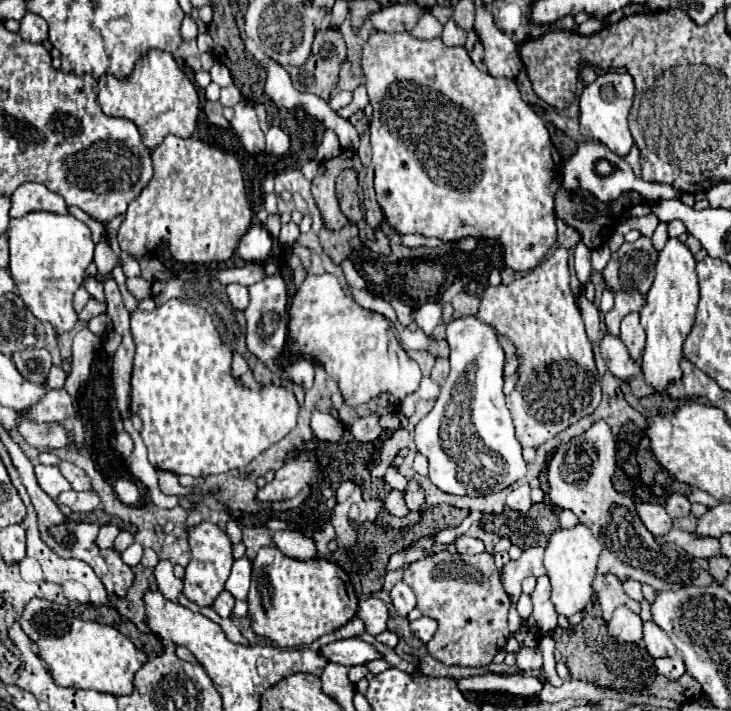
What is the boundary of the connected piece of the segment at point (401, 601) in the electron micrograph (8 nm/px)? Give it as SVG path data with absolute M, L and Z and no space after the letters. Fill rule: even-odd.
M404 581L394 585L394 589L390 591L390 597L392 597L394 611L400 617L406 617L416 607L416 595L414 595L414 591Z

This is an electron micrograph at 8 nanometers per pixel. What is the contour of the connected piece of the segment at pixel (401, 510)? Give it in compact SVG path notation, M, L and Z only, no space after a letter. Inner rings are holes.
M396 489L384 499L384 507L394 517L406 517L410 513L410 509L404 503L404 495L400 491L396 491Z

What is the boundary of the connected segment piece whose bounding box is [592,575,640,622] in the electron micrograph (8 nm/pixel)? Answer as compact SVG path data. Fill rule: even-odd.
M598 575L598 577L594 579L592 587L594 587L596 597L598 597L598 601L600 601L604 621L608 622L612 617L612 613L614 613L614 609L620 607L620 605L626 605L626 607L630 607L634 613L640 613L640 603L632 601L632 599L624 593L622 583L620 583L614 575L612 575L612 577L610 577L610 575Z

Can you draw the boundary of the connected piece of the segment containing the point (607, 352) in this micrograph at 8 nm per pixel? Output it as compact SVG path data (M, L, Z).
M606 333L602 343L600 343L600 351L602 351L602 357L604 357L608 371L614 377L630 381L642 373L640 363L634 363L634 359L630 357L630 353L628 353L628 349L620 337Z

